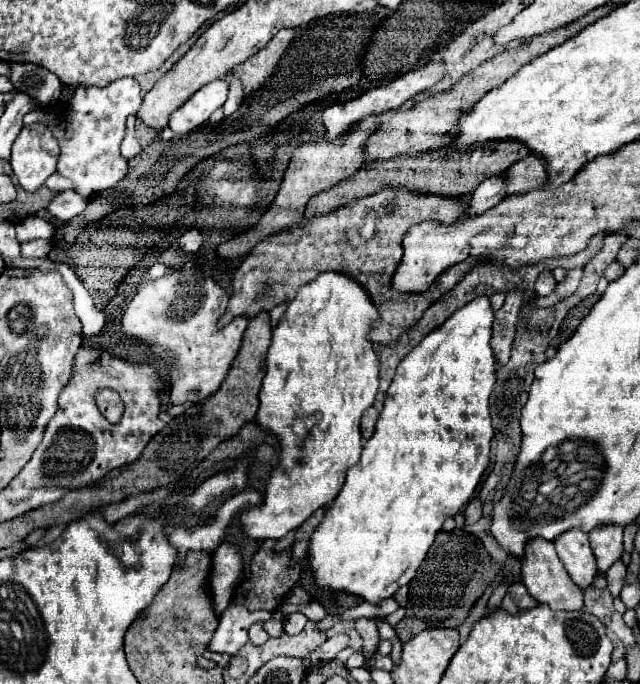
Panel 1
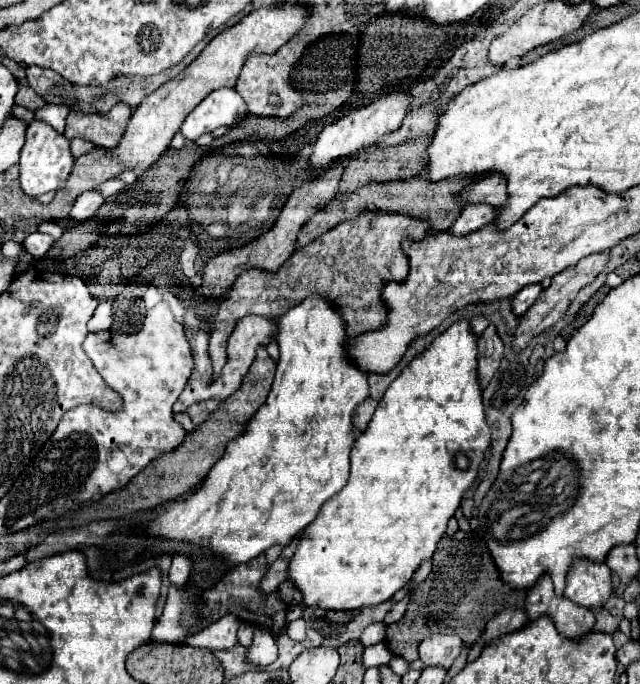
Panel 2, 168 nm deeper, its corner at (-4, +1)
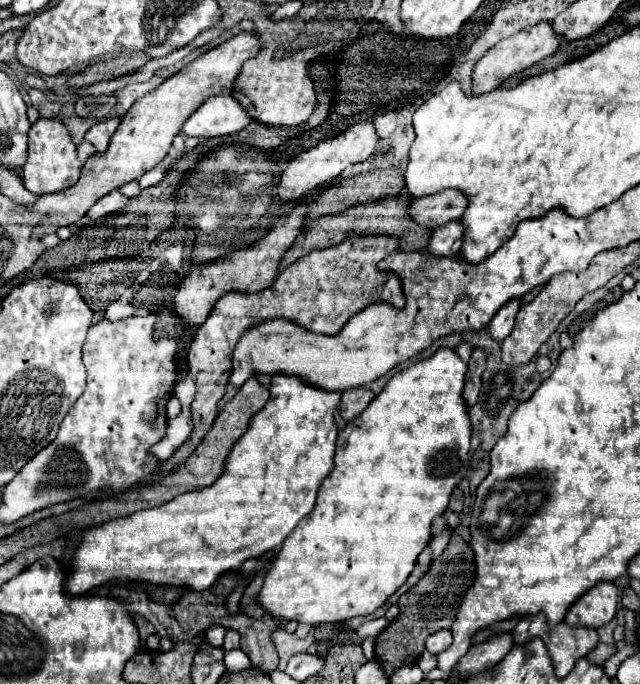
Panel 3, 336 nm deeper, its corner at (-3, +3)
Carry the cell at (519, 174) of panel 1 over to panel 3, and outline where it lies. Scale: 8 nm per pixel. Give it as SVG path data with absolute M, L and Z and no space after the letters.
M445 189L437 195L411 199L407 215L415 223L419 223L427 229L437 229L443 223L455 221L459 215L463 215L465 207L467 207L467 199L461 191Z

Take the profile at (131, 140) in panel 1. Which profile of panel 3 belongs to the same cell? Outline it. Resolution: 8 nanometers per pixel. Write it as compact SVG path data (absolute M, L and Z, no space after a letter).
M117 117L99 121L99 123L95 123L95 125L87 131L85 139L89 139L89 141L97 147L99 153L103 153L103 151L107 149L107 145L109 145L109 139L111 139L111 135L115 133L117 125L119 125L119 119L117 119Z

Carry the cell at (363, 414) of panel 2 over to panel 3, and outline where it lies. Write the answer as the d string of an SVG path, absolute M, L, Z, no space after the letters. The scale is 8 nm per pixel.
M355 387L347 389L341 393L341 403L339 403L339 413L345 421L353 421L361 411L373 401L373 393L367 387Z

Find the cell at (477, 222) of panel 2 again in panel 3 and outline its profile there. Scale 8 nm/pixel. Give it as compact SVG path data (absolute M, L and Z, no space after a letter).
M459 221L445 223L431 233L429 245L423 249L427 255L435 257L451 257L461 249L463 243L463 225Z

